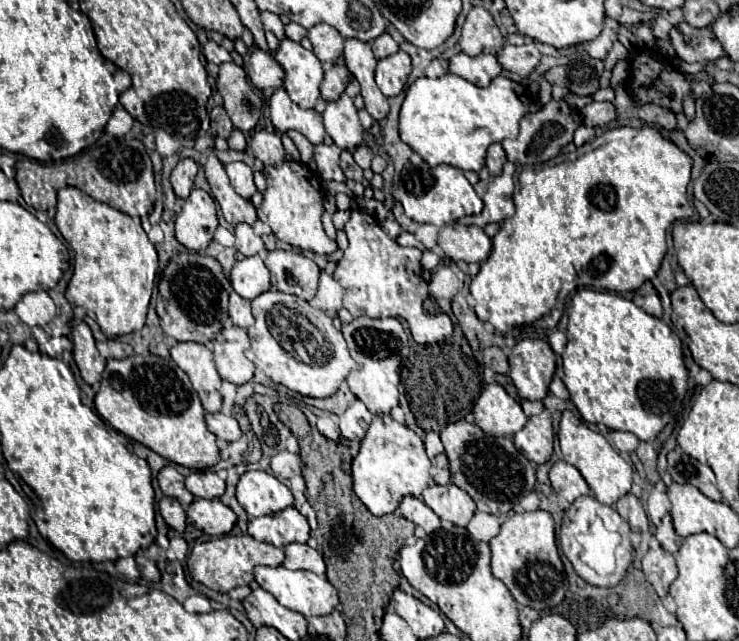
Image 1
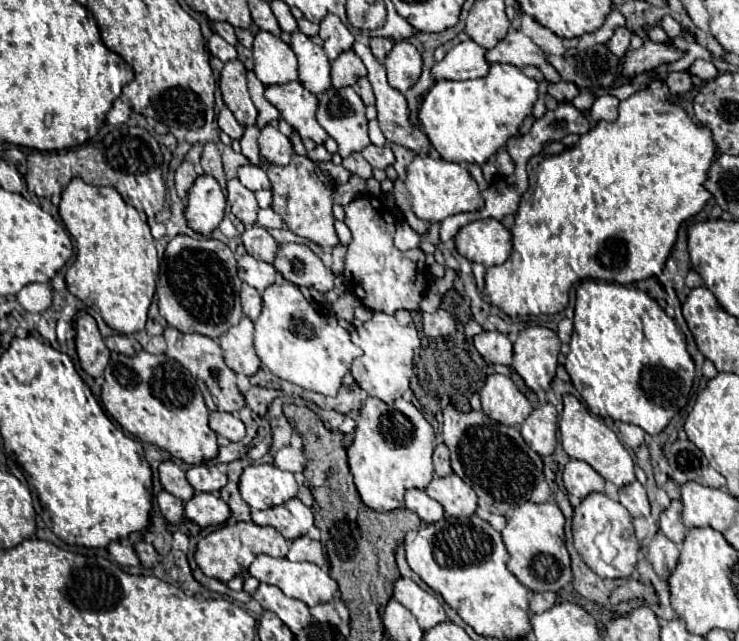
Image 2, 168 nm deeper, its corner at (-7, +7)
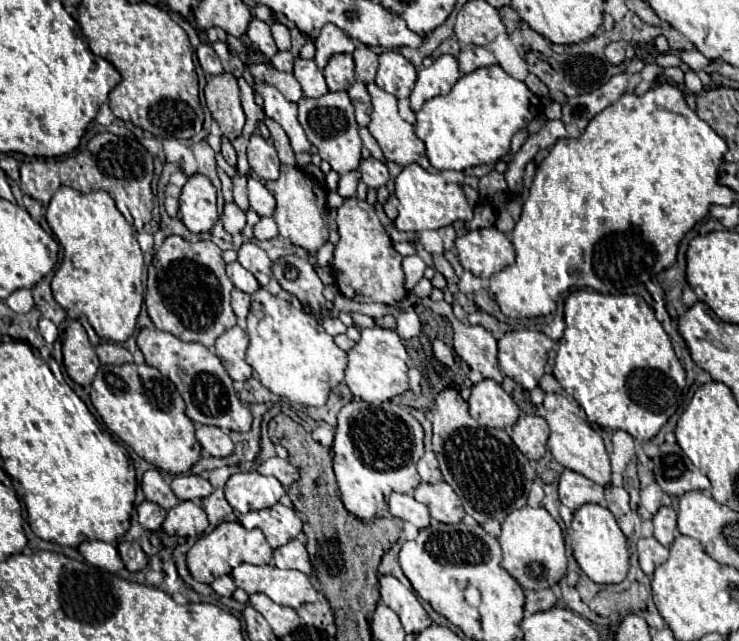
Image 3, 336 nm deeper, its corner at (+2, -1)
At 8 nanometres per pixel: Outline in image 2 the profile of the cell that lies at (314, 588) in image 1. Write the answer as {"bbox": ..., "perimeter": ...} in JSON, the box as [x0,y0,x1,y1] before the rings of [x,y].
{"bbox":[248,555,338,607],"perimeter":[[[258,555],[254,559],[254,563],[248,567],[248,573],[252,577],[256,577],[260,583],[280,587],[286,597],[298,599],[298,601],[306,603],[308,607],[314,607],[318,603],[328,603],[334,597],[334,593],[338,591],[338,583],[324,569],[320,569],[314,563],[306,563],[306,561],[292,563],[286,557],[284,559],[274,559],[274,557],[268,557],[268,555]]]}

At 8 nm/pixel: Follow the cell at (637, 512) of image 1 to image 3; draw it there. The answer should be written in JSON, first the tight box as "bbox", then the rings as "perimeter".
{"bbox":[605,487,629,517],"perimeter":[[[605,487],[605,499],[607,499],[607,509],[615,517],[629,513],[629,493],[623,487]]]}

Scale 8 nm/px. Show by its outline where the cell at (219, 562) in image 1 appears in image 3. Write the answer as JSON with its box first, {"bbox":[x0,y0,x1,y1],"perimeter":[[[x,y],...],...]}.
{"bbox":[187,521,273,583],"perimeter":[[[223,521],[209,535],[201,537],[187,553],[187,567],[191,575],[201,583],[213,583],[217,577],[231,573],[231,569],[239,563],[251,565],[267,565],[273,557],[273,549],[267,543],[261,529],[247,531],[239,521]]]}

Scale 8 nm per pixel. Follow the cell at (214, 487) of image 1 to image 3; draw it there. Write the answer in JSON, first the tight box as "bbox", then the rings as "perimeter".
{"bbox":[171,473,213,501],"perimeter":[[[193,473],[173,477],[173,481],[171,481],[171,489],[173,489],[173,493],[177,495],[179,501],[205,499],[205,497],[209,497],[211,491],[213,491],[211,483],[209,483],[205,477],[201,477],[201,475],[193,475]]]}

